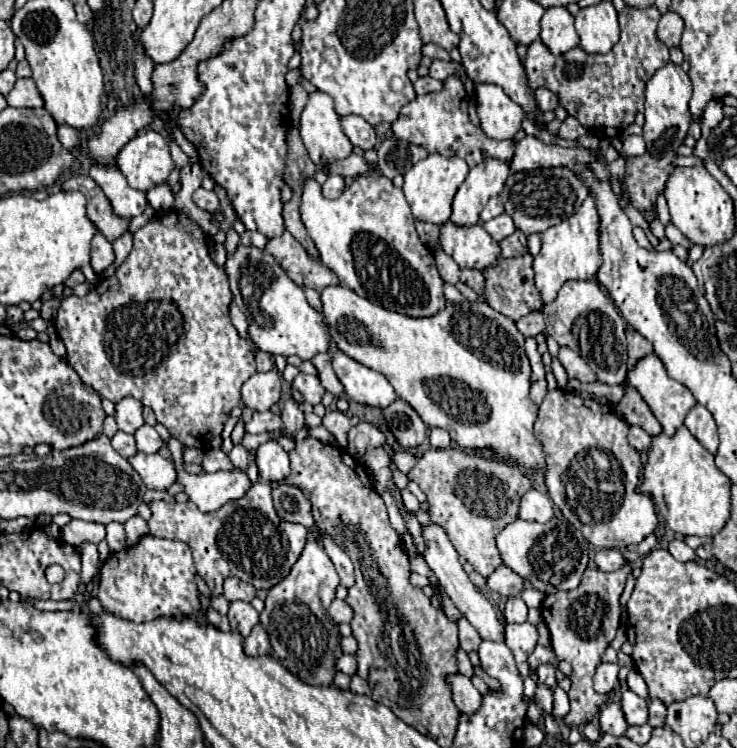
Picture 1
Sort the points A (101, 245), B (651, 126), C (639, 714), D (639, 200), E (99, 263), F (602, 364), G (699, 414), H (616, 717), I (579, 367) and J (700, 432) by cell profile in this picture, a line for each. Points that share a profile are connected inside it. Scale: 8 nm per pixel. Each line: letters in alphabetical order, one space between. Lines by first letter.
A E
B D
C
F
G J
H
I

